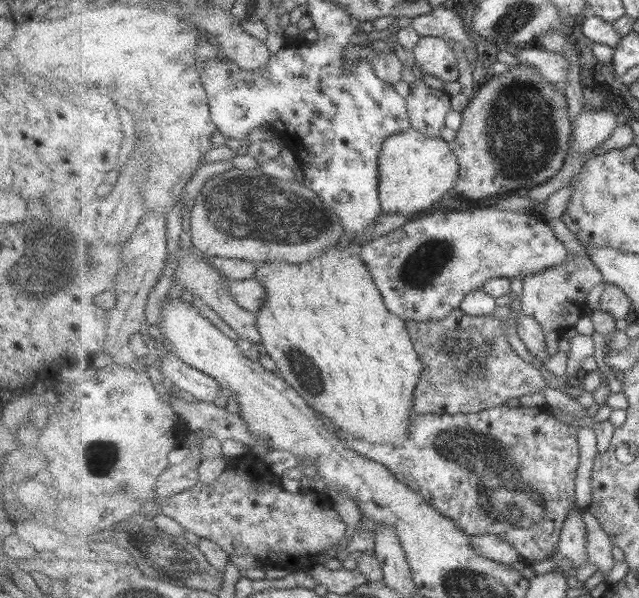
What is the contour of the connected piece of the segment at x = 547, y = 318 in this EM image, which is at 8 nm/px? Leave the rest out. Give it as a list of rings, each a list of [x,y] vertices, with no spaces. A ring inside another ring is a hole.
[[[570,252],[568,261],[563,264],[535,274],[528,274],[524,278],[523,313],[535,317],[537,322],[541,323],[547,338],[550,356],[559,350],[557,340],[563,338],[563,335],[573,329],[584,316],[584,296],[604,281],[604,274],[590,257],[577,256]]]

